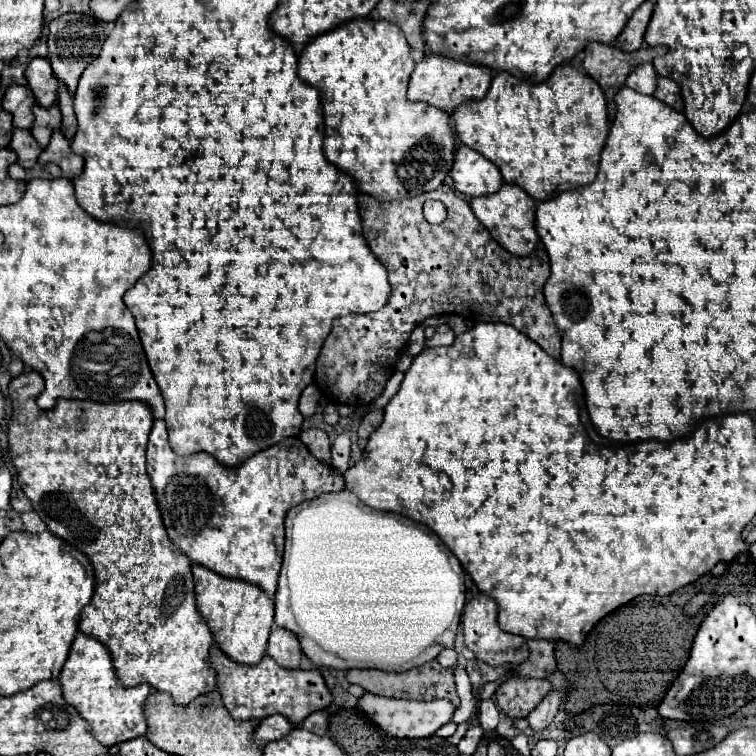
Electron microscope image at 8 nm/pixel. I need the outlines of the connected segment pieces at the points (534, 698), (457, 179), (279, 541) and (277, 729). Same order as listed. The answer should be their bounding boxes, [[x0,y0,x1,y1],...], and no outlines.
[[496,678,550,720],[450,146,502,198],[146,420,344,596],[252,714,294,748]]

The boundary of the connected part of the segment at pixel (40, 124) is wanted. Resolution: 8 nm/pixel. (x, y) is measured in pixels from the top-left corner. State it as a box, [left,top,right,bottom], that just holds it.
[32,106,62,148]

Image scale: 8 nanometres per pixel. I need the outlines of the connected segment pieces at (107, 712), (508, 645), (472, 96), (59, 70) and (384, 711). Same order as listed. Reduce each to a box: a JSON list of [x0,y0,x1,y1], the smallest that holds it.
[[56,632,150,748],[462,594,530,666],[408,54,492,114],[48,14,104,94],[358,694,454,738]]

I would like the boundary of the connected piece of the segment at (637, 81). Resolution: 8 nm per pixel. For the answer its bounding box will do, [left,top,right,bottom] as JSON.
[626,64,656,94]

